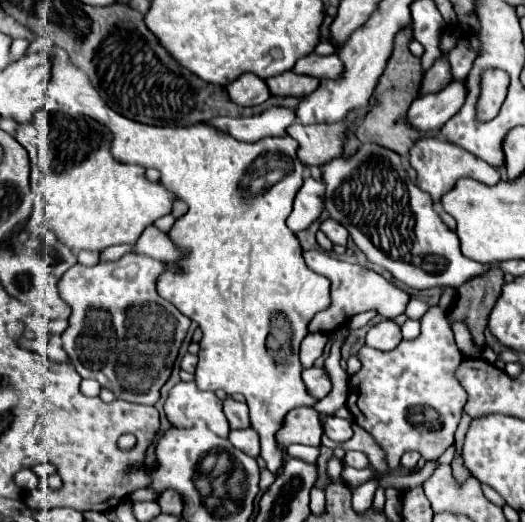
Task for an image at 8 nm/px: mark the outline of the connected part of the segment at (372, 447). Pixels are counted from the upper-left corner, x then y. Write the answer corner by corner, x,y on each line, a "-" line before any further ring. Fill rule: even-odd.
354,423
352,427
354,427
354,437
352,437
350,441
346,441
346,443
336,443
323,433
321,445
332,450
340,448
344,451
350,451
350,449
362,451
362,453
370,459
370,465
372,465
376,471
380,471
382,475
392,475
392,469
390,469
388,463
386,463
386,453
384,453
384,449
376,443
376,439
374,439
368,431
364,431
360,425

